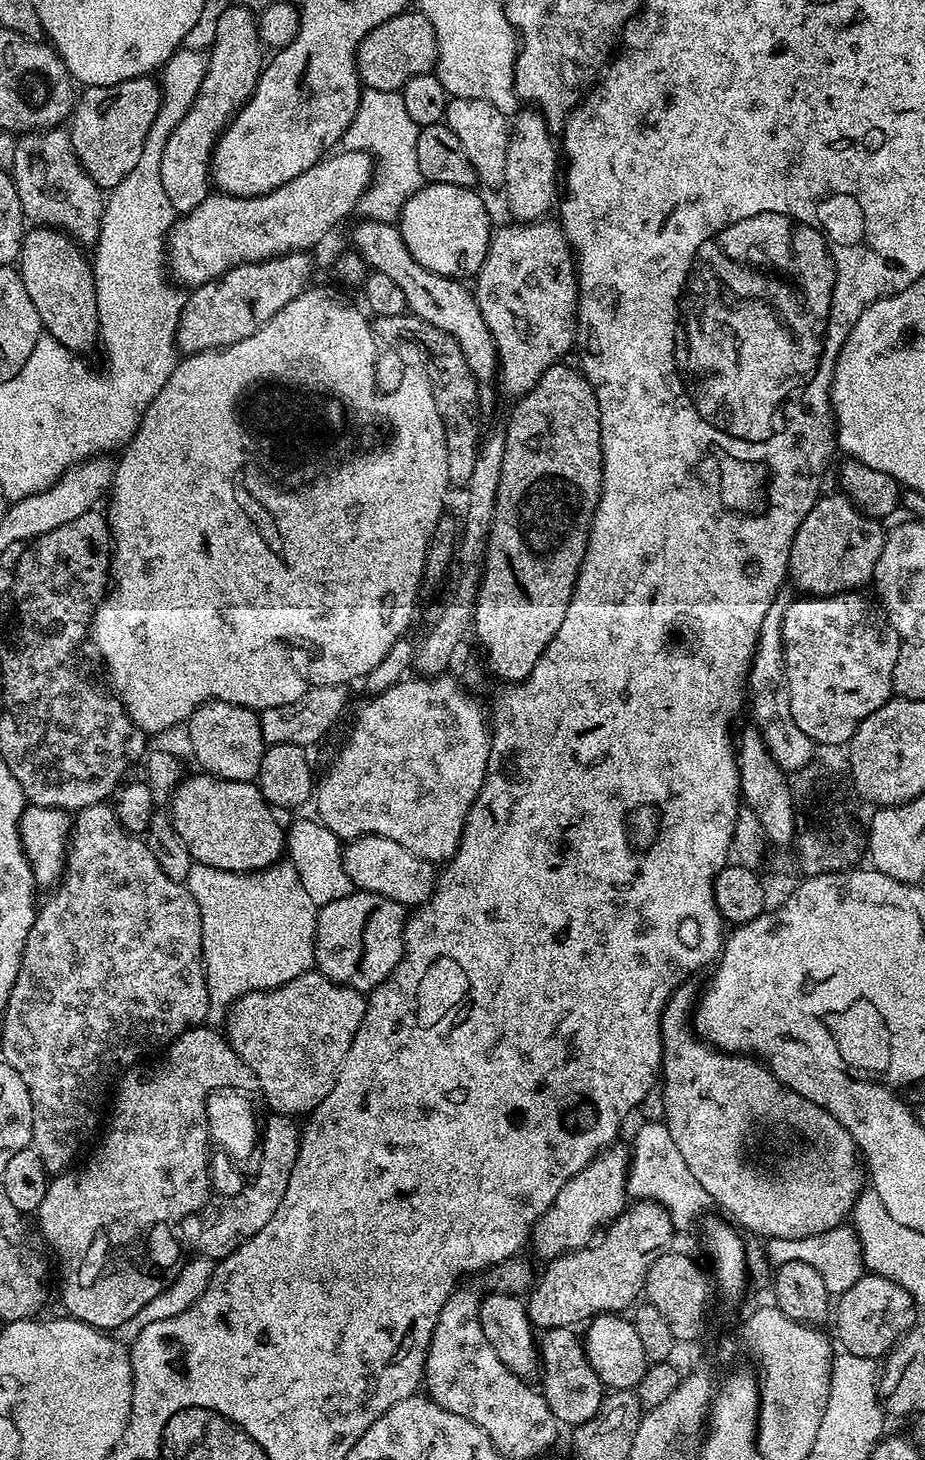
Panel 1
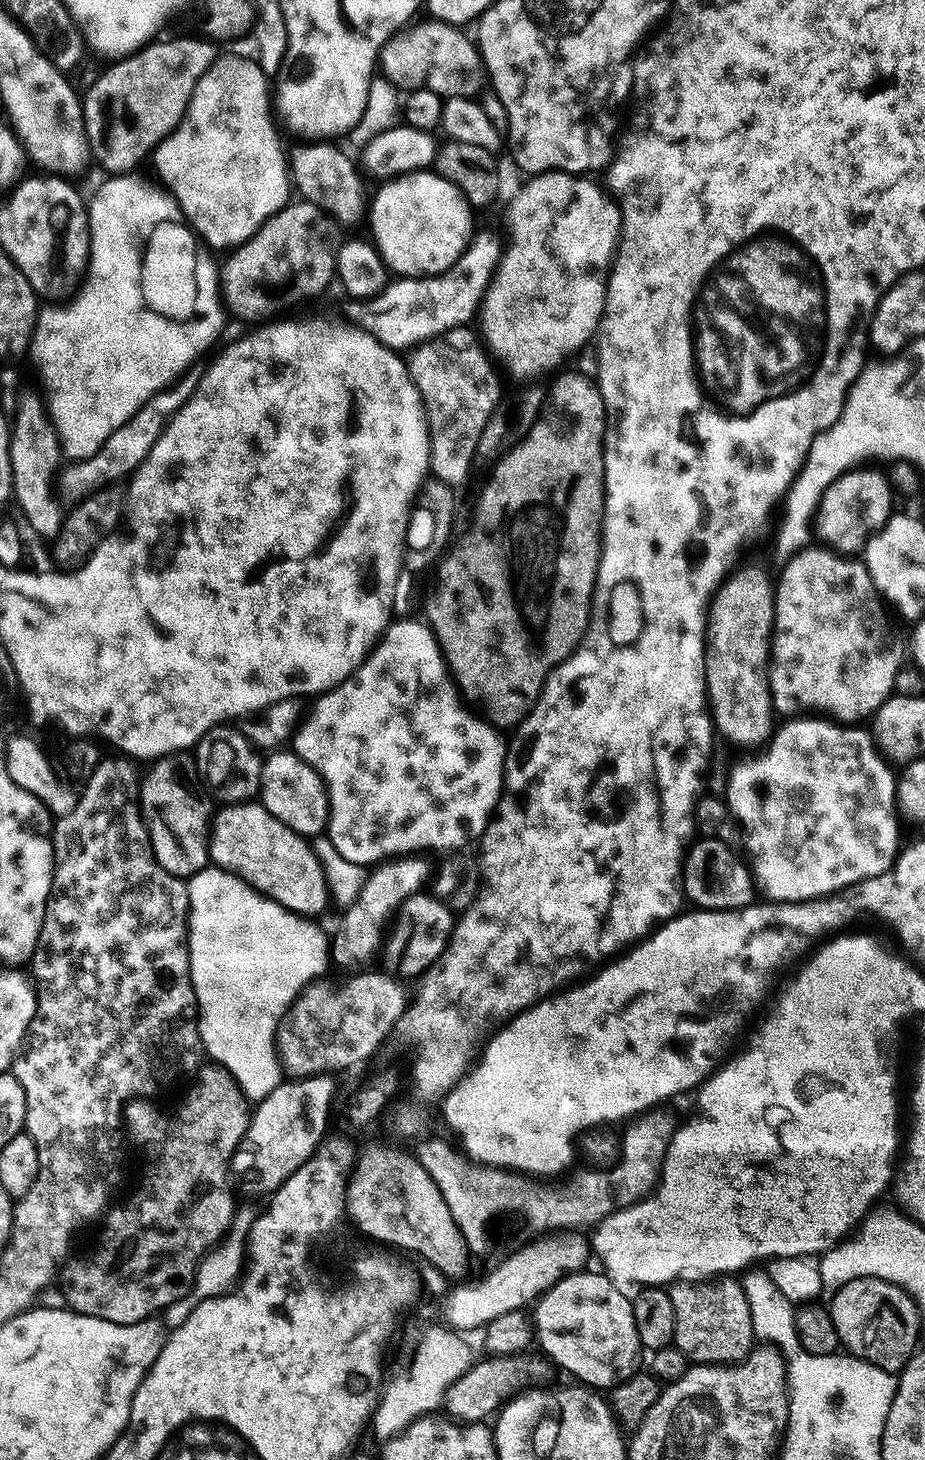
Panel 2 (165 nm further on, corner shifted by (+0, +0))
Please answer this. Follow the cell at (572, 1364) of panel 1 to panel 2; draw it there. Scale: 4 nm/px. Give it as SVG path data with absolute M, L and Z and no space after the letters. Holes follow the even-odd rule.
M532 1355L492 1356L461 1372L444 1399L447 1415L460 1422L484 1422L489 1419L488 1415L491 1417L501 1407L500 1396L511 1398L517 1395L518 1390L532 1390L547 1385L544 1383L551 1378L553 1365L543 1355Z

